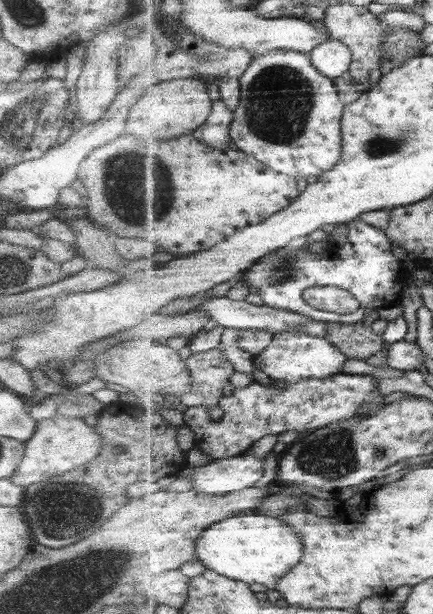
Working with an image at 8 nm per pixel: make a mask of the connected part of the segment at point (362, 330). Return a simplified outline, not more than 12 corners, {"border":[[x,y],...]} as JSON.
{"border":[[329,325],[326,339],[349,358],[384,349],[371,326]]}

